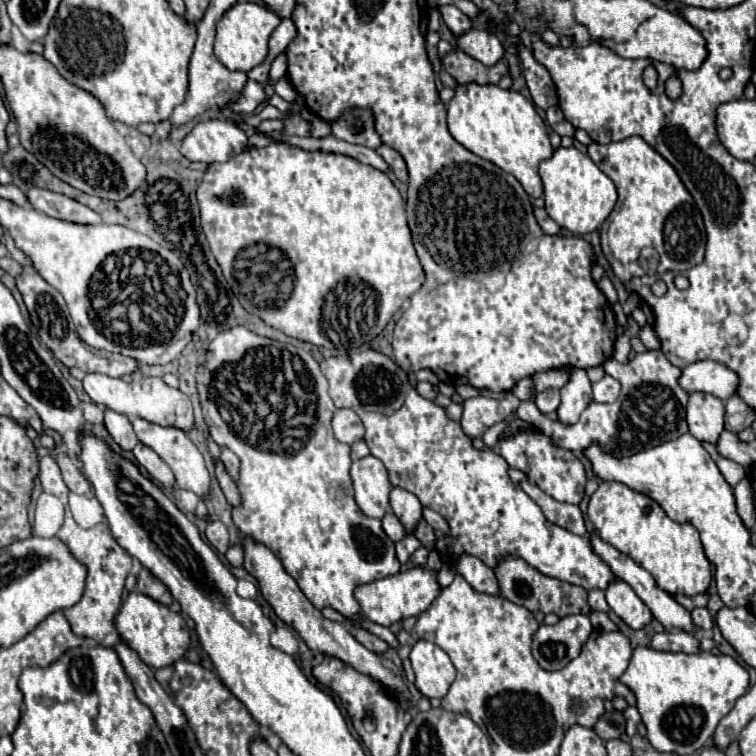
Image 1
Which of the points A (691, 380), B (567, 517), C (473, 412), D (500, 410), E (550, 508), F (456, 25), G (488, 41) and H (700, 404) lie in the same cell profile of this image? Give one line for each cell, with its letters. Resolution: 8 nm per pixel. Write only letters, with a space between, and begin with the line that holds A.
A
B E
C D
F
G
H

